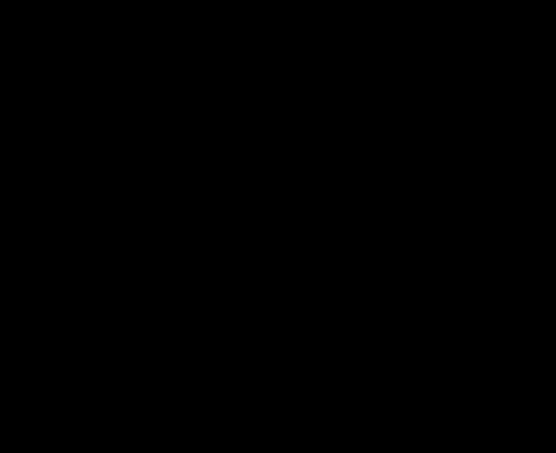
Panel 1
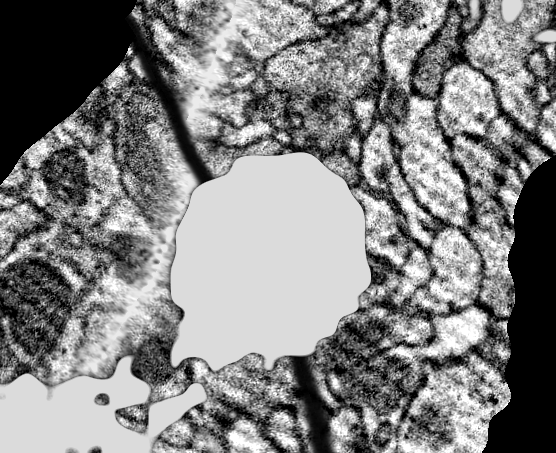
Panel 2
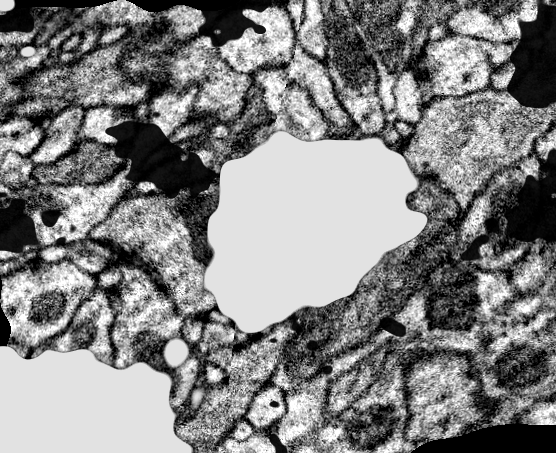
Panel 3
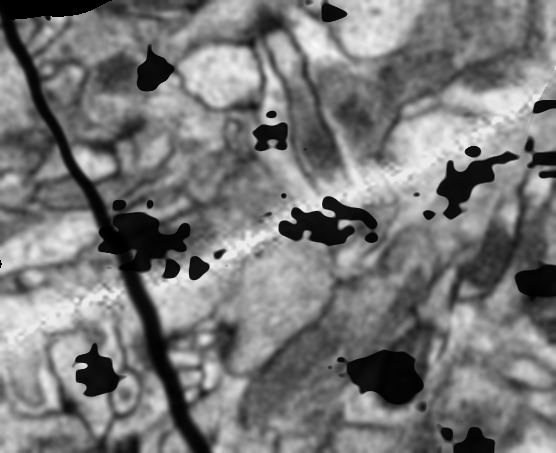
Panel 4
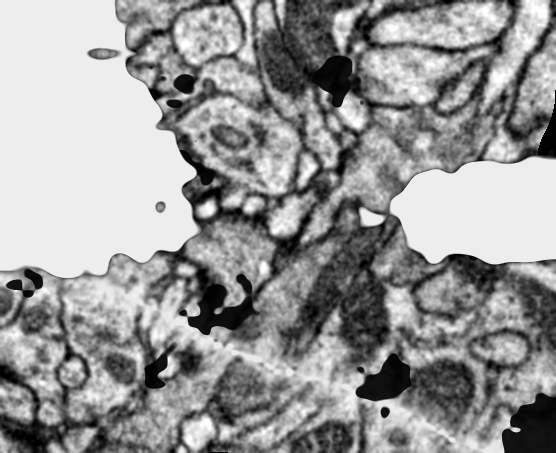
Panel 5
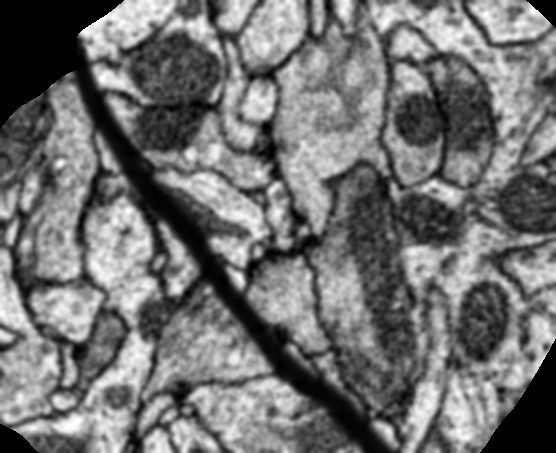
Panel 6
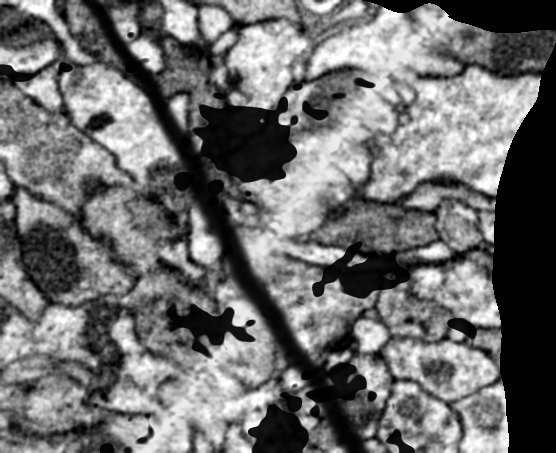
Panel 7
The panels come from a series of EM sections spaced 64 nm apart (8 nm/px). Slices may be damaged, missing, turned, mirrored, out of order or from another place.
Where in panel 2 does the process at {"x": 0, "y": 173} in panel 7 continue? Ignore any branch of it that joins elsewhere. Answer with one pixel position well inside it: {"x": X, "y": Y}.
{"x": 176, "y": 429}

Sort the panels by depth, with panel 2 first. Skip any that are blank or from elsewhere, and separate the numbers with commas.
2, 6, 5, 3, 4, 7

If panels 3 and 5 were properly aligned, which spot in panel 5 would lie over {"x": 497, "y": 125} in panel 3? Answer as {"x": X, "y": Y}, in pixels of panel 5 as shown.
{"x": 437, "y": 146}

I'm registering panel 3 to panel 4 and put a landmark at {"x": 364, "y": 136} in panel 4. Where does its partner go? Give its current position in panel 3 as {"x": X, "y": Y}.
{"x": 398, "y": 51}

